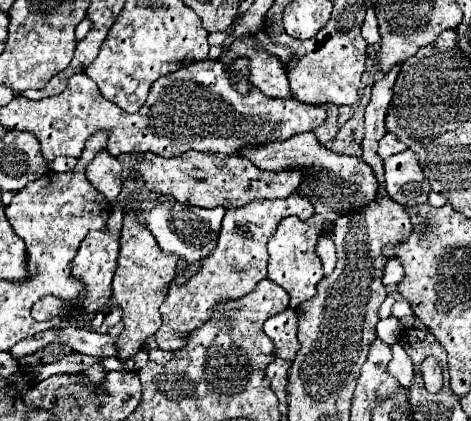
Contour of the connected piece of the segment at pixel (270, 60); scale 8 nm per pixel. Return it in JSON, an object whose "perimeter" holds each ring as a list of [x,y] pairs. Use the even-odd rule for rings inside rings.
{"perimeter":[[[244,34],[242,38],[234,40],[226,52],[220,54],[220,62],[232,66],[238,58],[248,58],[248,80],[260,92],[272,98],[292,98],[292,90],[288,88],[286,68],[280,66],[280,60],[270,52],[260,48],[260,40],[256,34]]]}

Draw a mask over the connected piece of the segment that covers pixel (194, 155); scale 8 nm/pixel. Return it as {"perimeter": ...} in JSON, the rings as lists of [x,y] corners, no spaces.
{"perimeter":[[[188,150],[174,158],[144,154],[144,160],[140,164],[140,174],[148,184],[146,188],[152,192],[170,194],[178,202],[184,202],[190,206],[202,206],[202,208],[224,206],[226,210],[246,206],[254,200],[286,198],[300,184],[300,172],[296,170],[268,172],[268,170],[256,168],[244,156],[210,156],[196,150]]]}

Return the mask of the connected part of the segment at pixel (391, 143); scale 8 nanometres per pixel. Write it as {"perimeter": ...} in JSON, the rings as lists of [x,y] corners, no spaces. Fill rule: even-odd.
{"perimeter":[[[388,132],[382,140],[380,140],[380,146],[378,146],[378,154],[380,158],[388,158],[392,154],[398,154],[398,152],[404,152],[408,146],[404,142],[400,142],[396,136],[392,136],[392,132]]]}

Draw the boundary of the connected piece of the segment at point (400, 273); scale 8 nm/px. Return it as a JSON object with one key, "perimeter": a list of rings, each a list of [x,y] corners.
{"perimeter":[[[390,258],[386,268],[384,268],[384,284],[390,286],[390,284],[400,284],[400,278],[404,278],[404,268],[400,264],[400,260],[396,258]]]}

